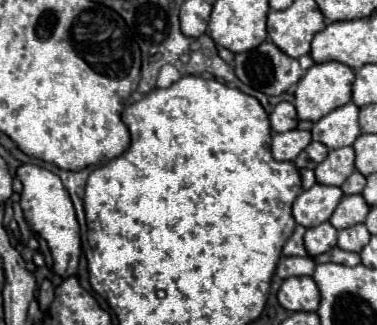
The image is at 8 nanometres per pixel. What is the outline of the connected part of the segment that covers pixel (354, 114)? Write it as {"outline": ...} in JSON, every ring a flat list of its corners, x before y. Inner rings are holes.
{"outline":[[352,102,332,110,324,118,320,118,312,128,312,140,324,142,328,148,350,146,358,136,358,106]]}

